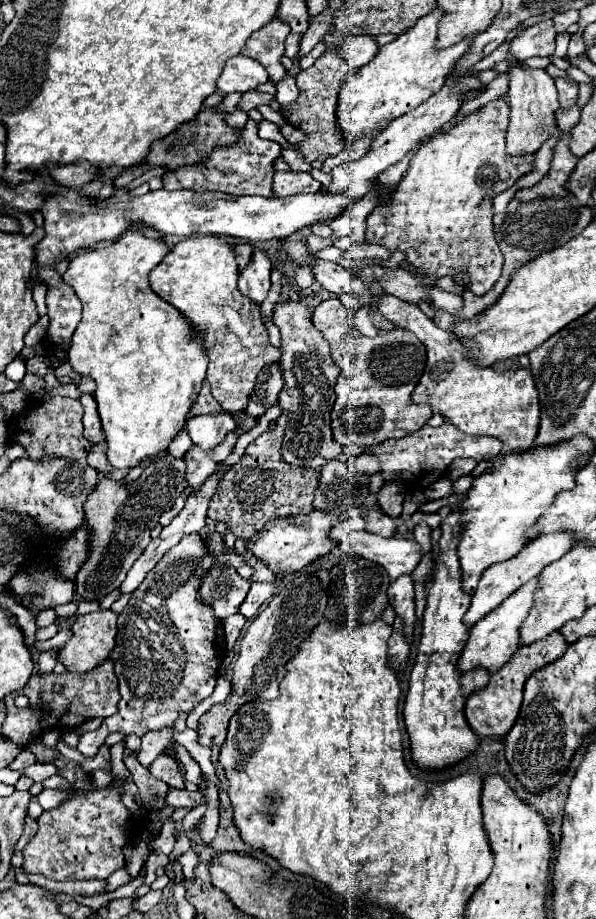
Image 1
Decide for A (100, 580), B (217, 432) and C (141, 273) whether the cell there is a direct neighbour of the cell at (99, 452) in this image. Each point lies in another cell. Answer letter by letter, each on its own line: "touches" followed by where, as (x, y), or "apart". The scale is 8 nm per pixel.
A: touches (110, 477)
B: apart
C: touches (110, 462)

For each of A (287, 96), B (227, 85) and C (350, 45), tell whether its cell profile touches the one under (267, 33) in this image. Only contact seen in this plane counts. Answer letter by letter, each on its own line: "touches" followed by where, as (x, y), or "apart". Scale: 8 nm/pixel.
A: touches (283, 78)
B: touches (258, 63)
C: apart

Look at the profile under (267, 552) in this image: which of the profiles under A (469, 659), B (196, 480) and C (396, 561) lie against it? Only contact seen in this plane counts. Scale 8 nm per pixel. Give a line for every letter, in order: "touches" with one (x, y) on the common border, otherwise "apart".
A: apart
B: apart
C: touches (331, 536)

